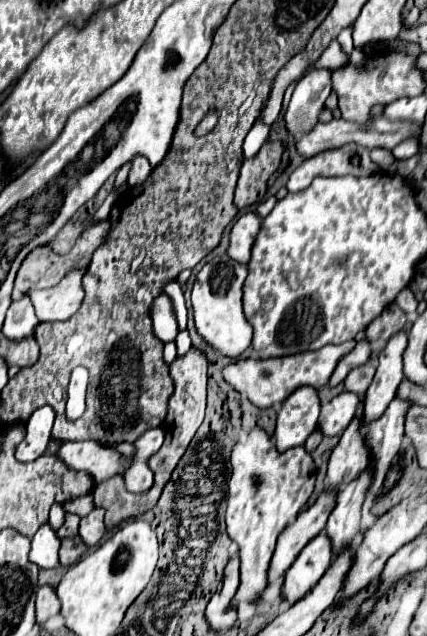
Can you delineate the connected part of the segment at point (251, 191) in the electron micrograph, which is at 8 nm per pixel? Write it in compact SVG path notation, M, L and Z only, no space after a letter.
M267 142L261 146L255 158L245 160L239 174L239 184L235 190L235 204L237 208L245 208L253 202L261 202L265 198L267 180L277 170L281 158L281 144Z

